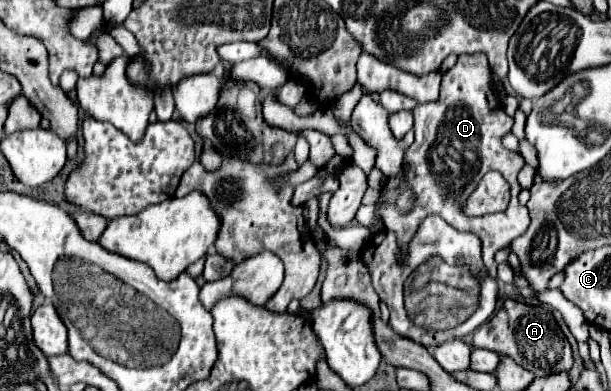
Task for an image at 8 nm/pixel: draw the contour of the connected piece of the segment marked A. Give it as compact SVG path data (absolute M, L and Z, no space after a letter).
M505 300L503 306L495 312L495 316L475 330L471 344L473 348L487 348L501 356L509 356L519 366L527 368L533 374L569 372L573 366L573 354L571 354L571 346L565 334L553 320L551 312L547 312L539 304Z

